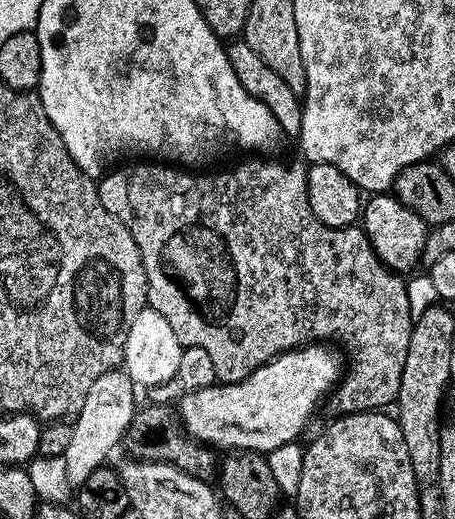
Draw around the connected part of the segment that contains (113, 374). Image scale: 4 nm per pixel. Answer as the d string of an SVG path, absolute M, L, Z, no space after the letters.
M110 371L99 375L83 399L83 407L72 422L71 443L67 446L64 459L67 465L67 477L73 487L79 486L91 475L91 471L102 468L113 453L116 445L124 442L129 424L135 414L133 407L135 386L124 371Z

